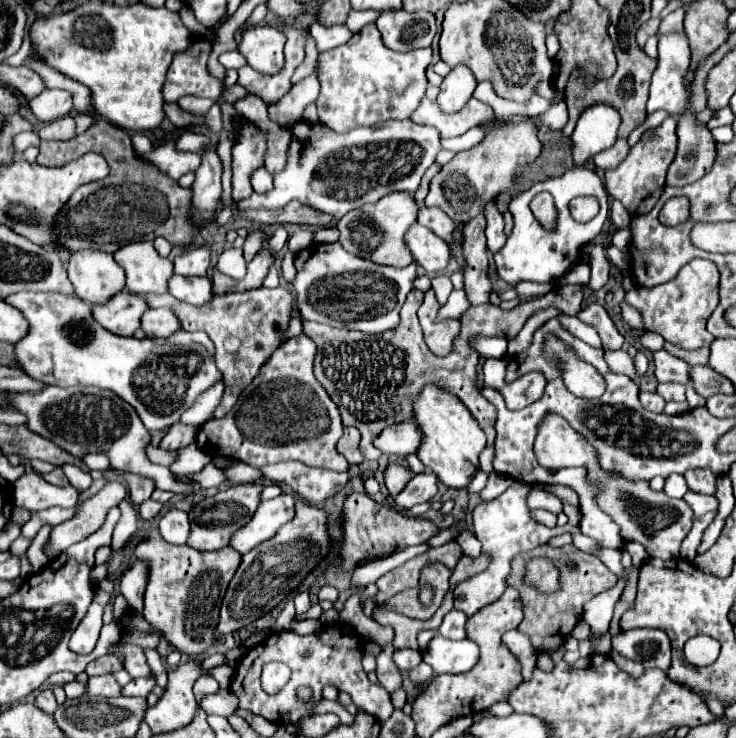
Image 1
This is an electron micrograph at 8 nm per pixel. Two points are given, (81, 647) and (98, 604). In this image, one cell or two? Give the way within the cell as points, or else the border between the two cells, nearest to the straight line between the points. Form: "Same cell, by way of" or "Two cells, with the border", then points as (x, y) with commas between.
Same cell, by way of (93, 630)

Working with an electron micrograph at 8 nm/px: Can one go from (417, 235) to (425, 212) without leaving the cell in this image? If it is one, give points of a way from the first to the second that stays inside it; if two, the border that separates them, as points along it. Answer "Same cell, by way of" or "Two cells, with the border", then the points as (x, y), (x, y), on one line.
Two cells, with the border (417, 222), (432, 230), (442, 239), (445, 239), (447, 244), (450, 245)

